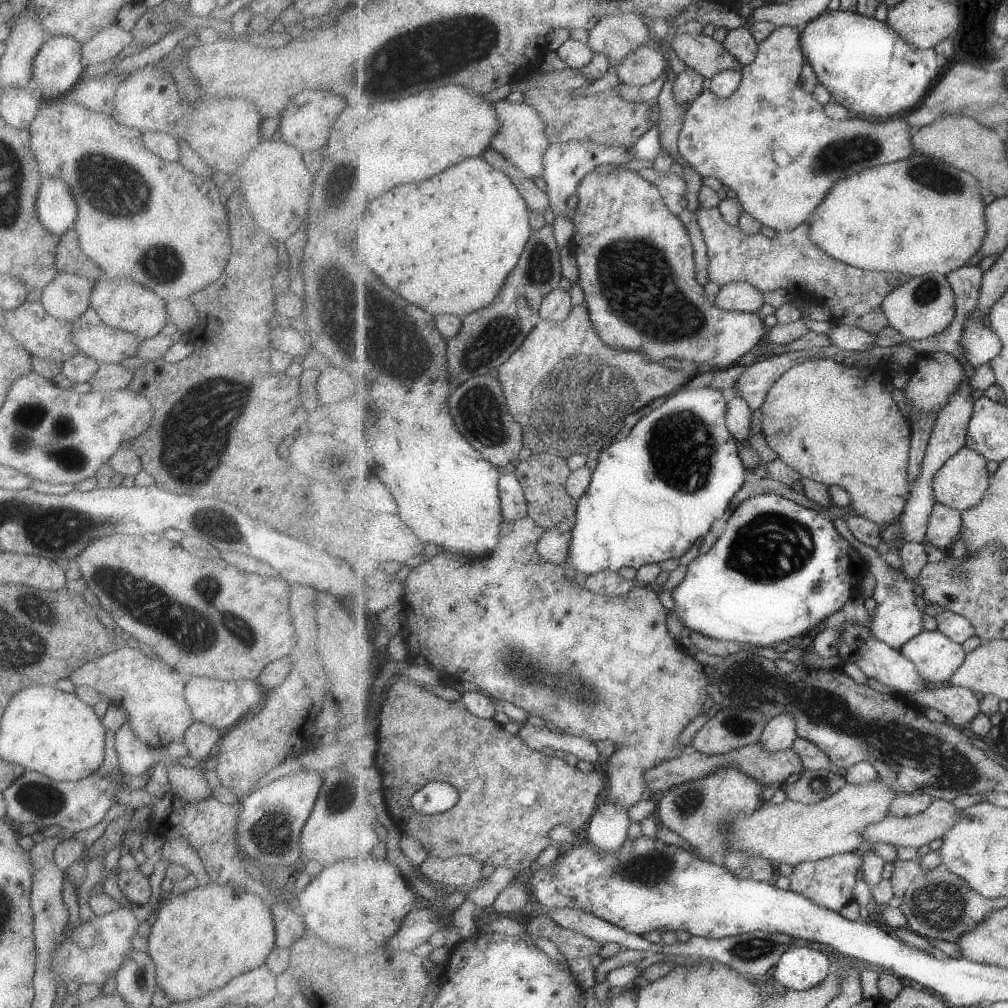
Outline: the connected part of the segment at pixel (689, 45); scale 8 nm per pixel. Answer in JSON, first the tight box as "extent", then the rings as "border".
{"extent":[672,31,743,80],"border":[[[684,31],[678,33],[672,42],[674,51],[688,67],[692,66],[706,79],[713,80],[724,70],[743,70],[742,62],[732,52],[728,51],[724,43],[717,42],[706,34],[692,36]]]}

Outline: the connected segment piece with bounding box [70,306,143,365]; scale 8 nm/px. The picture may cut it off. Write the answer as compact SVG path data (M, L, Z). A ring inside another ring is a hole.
M92 306L72 324L72 342L82 354L102 363L120 363L135 357L140 342L138 336L106 326Z

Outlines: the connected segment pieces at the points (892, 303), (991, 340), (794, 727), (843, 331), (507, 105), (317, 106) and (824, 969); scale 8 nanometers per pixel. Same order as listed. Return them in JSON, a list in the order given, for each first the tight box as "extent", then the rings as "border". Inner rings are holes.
[{"extent":[883,272,956,341],"border":[[[932,272],[908,280],[894,288],[883,303],[883,309],[890,324],[902,332],[907,341],[922,341],[942,334],[956,320],[956,294],[948,275]]]},{"extent":[964,318,1004,369],"border":[[[973,318],[969,321],[969,328],[964,334],[964,350],[967,360],[975,369],[990,364],[1002,353],[1002,348],[1004,342],[992,327],[988,328],[986,324],[978,323]]]},{"extent":[761,714,798,754],"border":[[[780,714],[774,717],[770,724],[766,726],[761,744],[764,752],[774,752],[775,754],[794,747],[794,742],[798,740],[798,722],[794,714]]]},{"extent":[828,324,876,352],"border":[[[835,324],[828,332],[830,336],[830,342],[832,342],[834,349],[845,351],[861,351],[868,352],[868,350],[874,350],[876,346],[876,334],[872,334],[857,328],[856,326],[846,326],[845,324]]]},{"extent":[491,99,552,180],"border":[[[503,99],[495,103],[498,116],[502,120],[502,130],[498,132],[498,136],[494,136],[494,142],[491,147],[500,154],[504,154],[508,161],[506,165],[516,166],[518,170],[522,170],[530,180],[534,178],[546,178],[546,152],[550,150],[552,142],[548,136],[547,119],[542,114],[529,106],[528,103],[512,104],[508,100]]]},{"extent":[280,90,346,152],"border":[[[304,90],[302,94],[294,96],[288,106],[286,112],[282,116],[280,122],[280,134],[285,142],[296,146],[302,152],[310,152],[310,150],[320,150],[322,146],[326,146],[328,136],[330,136],[330,128],[332,122],[336,120],[336,116],[340,116],[340,112],[346,108],[346,102],[340,96],[334,96],[330,92],[316,92],[316,90]]]},{"extent":[775,948,832,991],"border":[[[792,948],[776,966],[775,978],[794,991],[810,991],[824,983],[832,973],[832,960],[826,952],[814,948]]]}]

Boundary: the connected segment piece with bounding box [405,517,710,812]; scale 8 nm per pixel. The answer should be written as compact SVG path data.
M526 518L523 520L507 520L504 522L504 532L502 542L498 546L498 550L492 556L486 556L482 560L462 560L460 556L456 556L454 552L443 552L432 557L429 561L416 567L410 574L406 582L406 599L410 610L410 626L408 626L408 645L409 655L406 661L409 663L426 664L433 666L438 671L446 672L450 676L458 676L458 680L474 683L480 687L482 691L489 696L506 702L514 702L520 708L528 708L530 715L534 717L546 718L548 722L560 726L564 732L576 734L576 736L584 736L588 740L612 740L618 744L618 752L609 760L610 787L611 790L607 796L607 801L616 802L622 808L630 810L632 806L647 798L650 795L648 780L646 780L646 772L672 760L672 758L680 758L687 751L694 750L691 746L686 747L680 742L682 732L702 714L706 700L710 698L708 695L708 679L709 668L705 667L702 662L698 662L694 656L686 654L680 646L678 640L672 638L670 630L668 630L668 609L664 606L660 594L656 590L652 590L648 585L637 586L628 592L626 596L602 596L595 594L587 586L578 586L574 584L572 579L566 578L565 569L554 563L548 563L538 552L538 542L542 538L542 534L547 529L540 526L534 518Z

